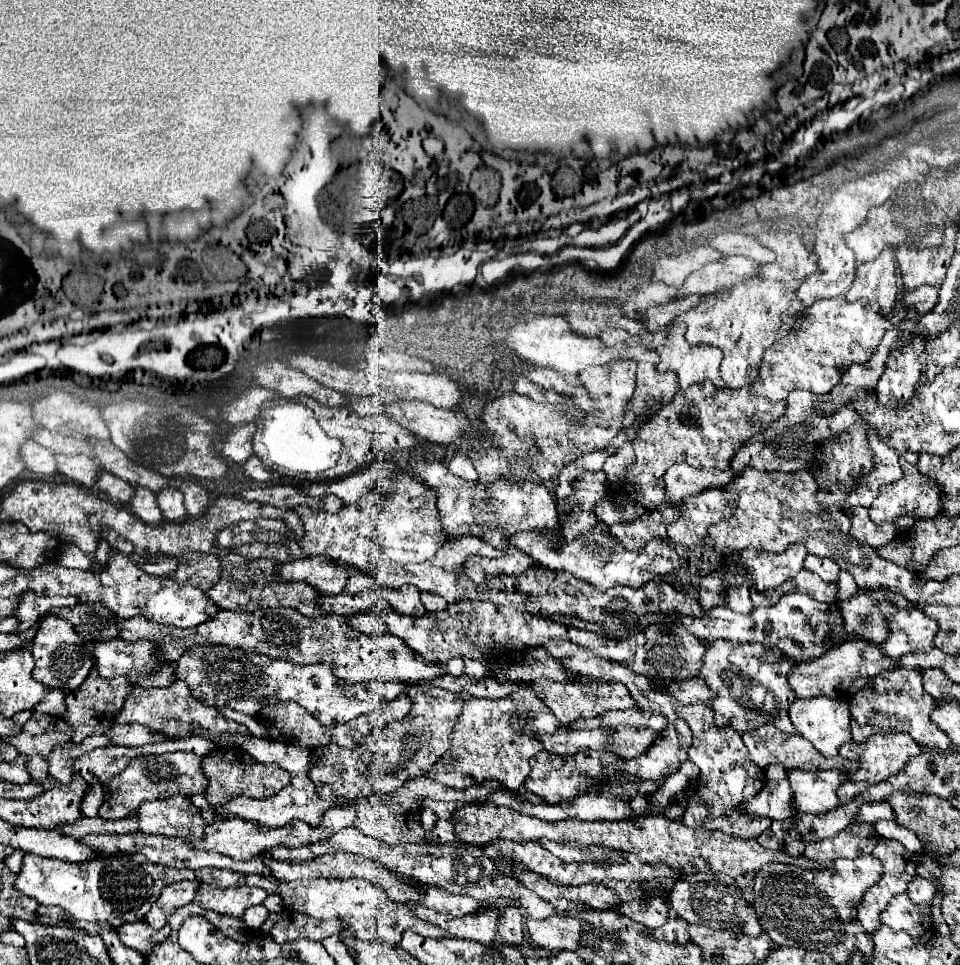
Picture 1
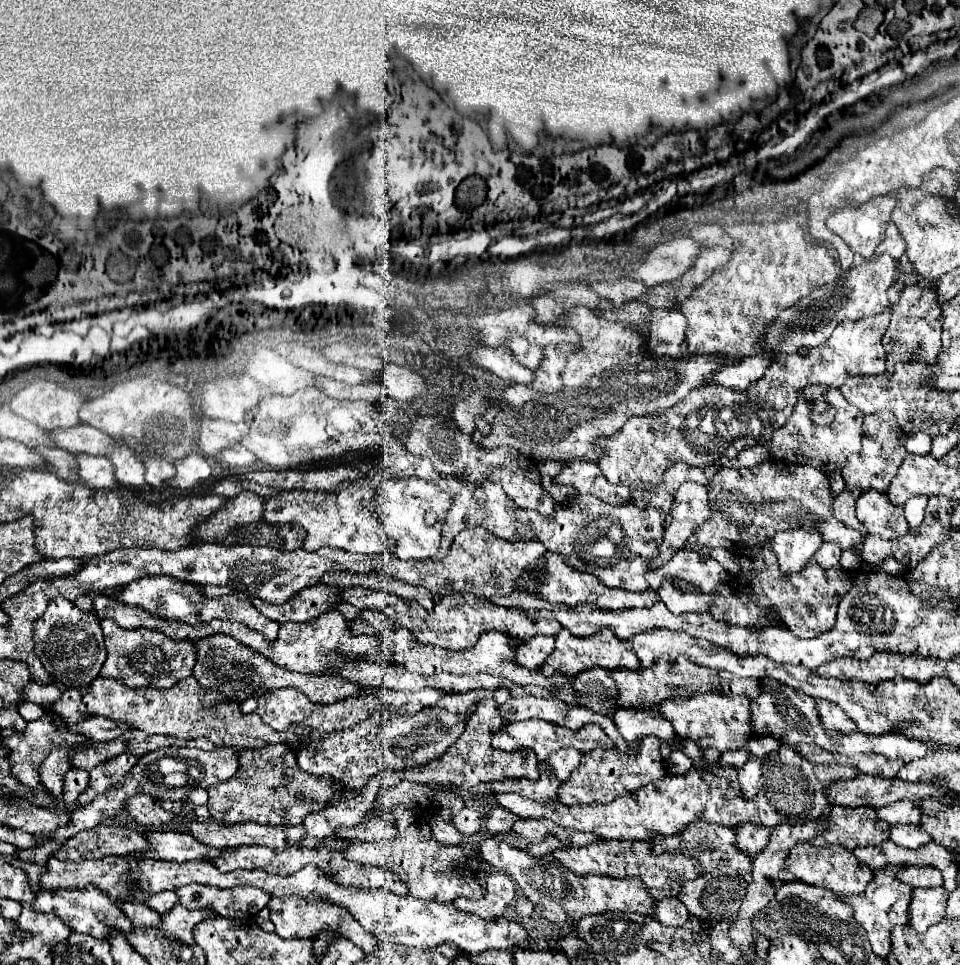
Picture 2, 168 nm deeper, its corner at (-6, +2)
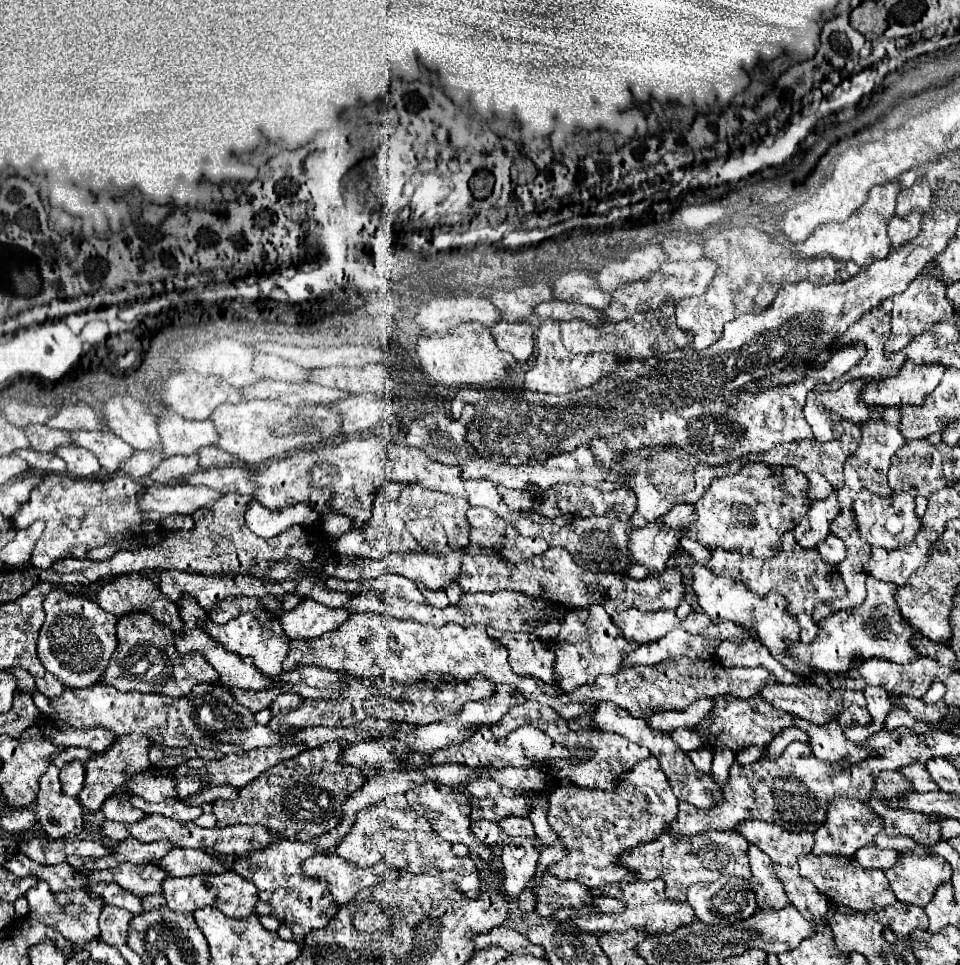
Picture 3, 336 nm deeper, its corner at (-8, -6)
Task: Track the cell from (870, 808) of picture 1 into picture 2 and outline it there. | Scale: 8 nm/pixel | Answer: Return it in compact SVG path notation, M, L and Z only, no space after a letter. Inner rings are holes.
M900 800L898 804L890 804L878 808L878 818L886 820L888 824L920 824L922 808L910 800Z

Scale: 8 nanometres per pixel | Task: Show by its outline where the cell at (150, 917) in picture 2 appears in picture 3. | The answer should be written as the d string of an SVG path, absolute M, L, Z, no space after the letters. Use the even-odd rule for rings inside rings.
M88 884L88 888L92 888L92 892L98 892L98 896L102 896L106 904L124 908L132 916L144 914L144 908L142 908L140 898L132 896L130 892L124 892L118 884Z

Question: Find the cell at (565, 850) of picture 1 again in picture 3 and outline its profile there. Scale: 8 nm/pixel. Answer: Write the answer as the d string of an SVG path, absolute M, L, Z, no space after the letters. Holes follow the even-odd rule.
M508 816L504 820L500 820L500 828L510 834L510 836L526 836L526 838L534 838L534 830L532 830L532 822L528 818L514 818Z

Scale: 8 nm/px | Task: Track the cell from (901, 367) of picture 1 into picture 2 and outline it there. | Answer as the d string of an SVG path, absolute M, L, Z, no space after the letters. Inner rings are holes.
M906 286L902 290L902 296L896 304L892 304L892 316L890 316L890 326L882 338L884 348L888 350L888 354L892 354L886 360L886 370L894 372L894 364L898 360L908 360L912 356L912 350L918 348L916 360L924 360L926 364L934 364L936 362L936 354L942 348L940 342L940 332L942 332L942 308L938 302L938 292L932 286Z

